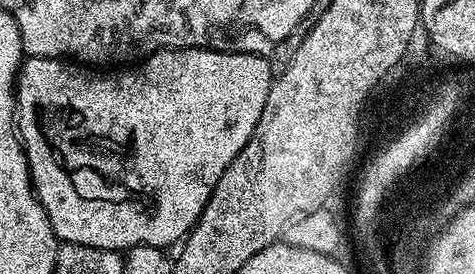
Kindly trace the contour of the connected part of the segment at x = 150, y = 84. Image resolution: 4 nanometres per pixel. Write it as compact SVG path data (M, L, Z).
M163 48L162 51L145 57L140 66L114 70L111 71L114 72L111 76L101 76L98 73L101 71L66 58L31 56L23 59L16 81L16 131L30 167L30 183L34 185L38 201L44 206L59 241L115 250L129 250L138 244L163 250L169 249L169 244L177 245L198 221L198 215L204 210L210 191L216 186L216 182L220 182L224 170L228 170L232 161L239 159L247 151L256 130L256 122L260 122L260 110L264 110L264 102L268 102L268 90L272 83L272 71L270 72L270 64L266 60L269 59L265 55L256 52L217 52L214 48Z

